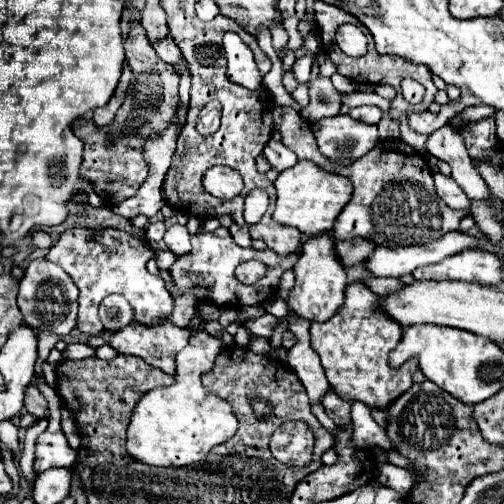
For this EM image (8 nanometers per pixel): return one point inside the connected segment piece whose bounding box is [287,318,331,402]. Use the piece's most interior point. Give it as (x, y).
(302, 358)

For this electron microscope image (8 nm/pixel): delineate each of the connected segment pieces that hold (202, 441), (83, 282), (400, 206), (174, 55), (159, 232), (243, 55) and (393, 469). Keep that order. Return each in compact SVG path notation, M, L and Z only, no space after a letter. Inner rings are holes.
M195 332L189 344L176 356L177 382L167 388L153 388L133 408L127 426L127 452L131 458L157 468L187 466L201 462L209 450L229 440L237 430L237 418L227 400L201 386L203 370L211 370L223 342L211 334Z
M69 228L59 240L51 246L47 260L59 264L77 284L79 288L79 316L77 330L89 336L97 336L103 332L103 326L97 316L97 306L109 294L123 294L127 302L133 306L135 320L141 324L153 324L169 312L173 312L173 296L165 286L161 276L149 274L145 268L147 260L155 256L155 250L147 246L139 236L127 234L117 228Z
M285 108L279 132L283 136L283 144L289 146L297 158L311 160L323 170L339 172L353 182L353 196L333 226L333 236L337 240L363 236L377 246L389 248L427 244L429 240L437 240L447 232L459 230L459 220L469 214L469 210L451 210L447 204L443 204L435 192L433 172L427 160L403 140L381 140L377 148L371 148L365 156L361 156L361 160L353 160L353 164L343 166L321 156L311 124L305 122L297 110Z
M167 36L167 38L161 40L161 42L157 42L153 48L155 48L157 56L159 56L163 62L171 64L171 66L177 66L177 64L183 60L183 56L181 56L181 52L179 52L179 48L177 48L177 44L173 42L171 36Z
M163 220L151 222L151 226L147 228L147 240L151 240L151 242L163 240L163 234L165 234L165 224L163 224Z
M235 32L225 34L223 48L227 54L227 76L249 90L259 90L263 76L257 70L251 48Z
M383 462L379 464L379 470L377 470L377 480L383 484L383 486L389 486L393 488L395 492L399 492L401 496L407 496L411 486L413 486L413 476L407 468L399 468L399 466L393 466L389 462Z

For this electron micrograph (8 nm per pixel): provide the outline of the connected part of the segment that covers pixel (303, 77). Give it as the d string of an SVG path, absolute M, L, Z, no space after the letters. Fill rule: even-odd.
M301 56L301 58L295 60L295 64L293 64L293 72L295 72L295 78L297 78L299 84L303 84L303 82L309 80L311 66L313 66L313 58L309 58L309 56Z

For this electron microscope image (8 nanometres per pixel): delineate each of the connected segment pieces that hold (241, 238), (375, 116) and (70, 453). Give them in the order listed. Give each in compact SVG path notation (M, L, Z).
M233 224L233 226L229 226L229 230L231 230L231 236L235 238L235 242L237 242L239 246L243 246L243 248L249 248L249 246L251 246L251 242L253 242L253 240L251 240L251 236L249 236L247 228Z
M357 106L349 112L351 118L355 120L361 120L361 122L367 122L367 124L377 124L381 120L381 112L377 106Z
M49 402L49 426L37 438L35 470L45 472L55 466L71 466L75 462L75 450L69 446L67 436L61 430L61 402Z

